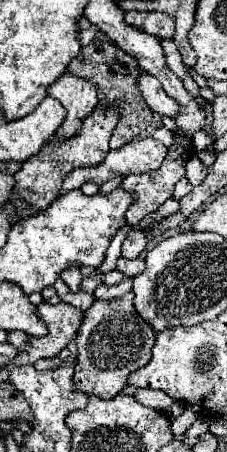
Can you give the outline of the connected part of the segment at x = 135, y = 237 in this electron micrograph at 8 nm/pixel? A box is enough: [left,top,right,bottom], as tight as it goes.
[122,229,148,259]

